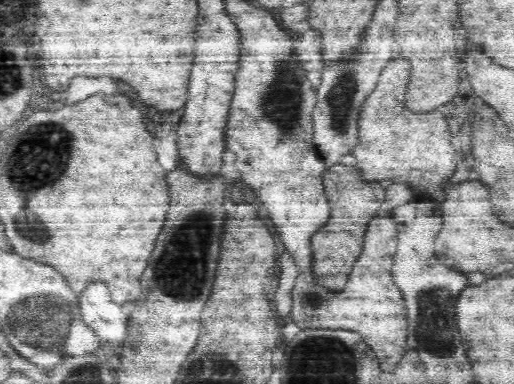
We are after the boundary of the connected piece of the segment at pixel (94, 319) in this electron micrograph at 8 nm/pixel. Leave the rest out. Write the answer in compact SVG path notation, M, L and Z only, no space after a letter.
M93 280L79 294L81 318L87 326L105 340L123 340L127 336L129 314L111 300L109 284Z

